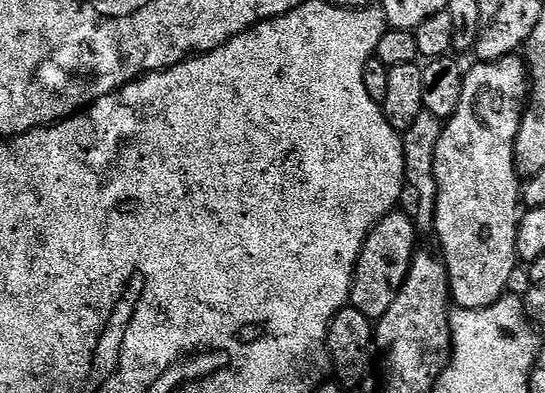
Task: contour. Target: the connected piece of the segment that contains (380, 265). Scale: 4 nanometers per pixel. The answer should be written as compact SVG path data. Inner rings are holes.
M401 212L388 213L366 235L357 266L353 268L353 282L349 288L349 305L363 311L363 315L367 315L367 319L374 323L380 321L383 315L387 315L391 303L395 303L395 295L399 295L407 279L414 252L419 244L414 218L408 212L407 214Z

